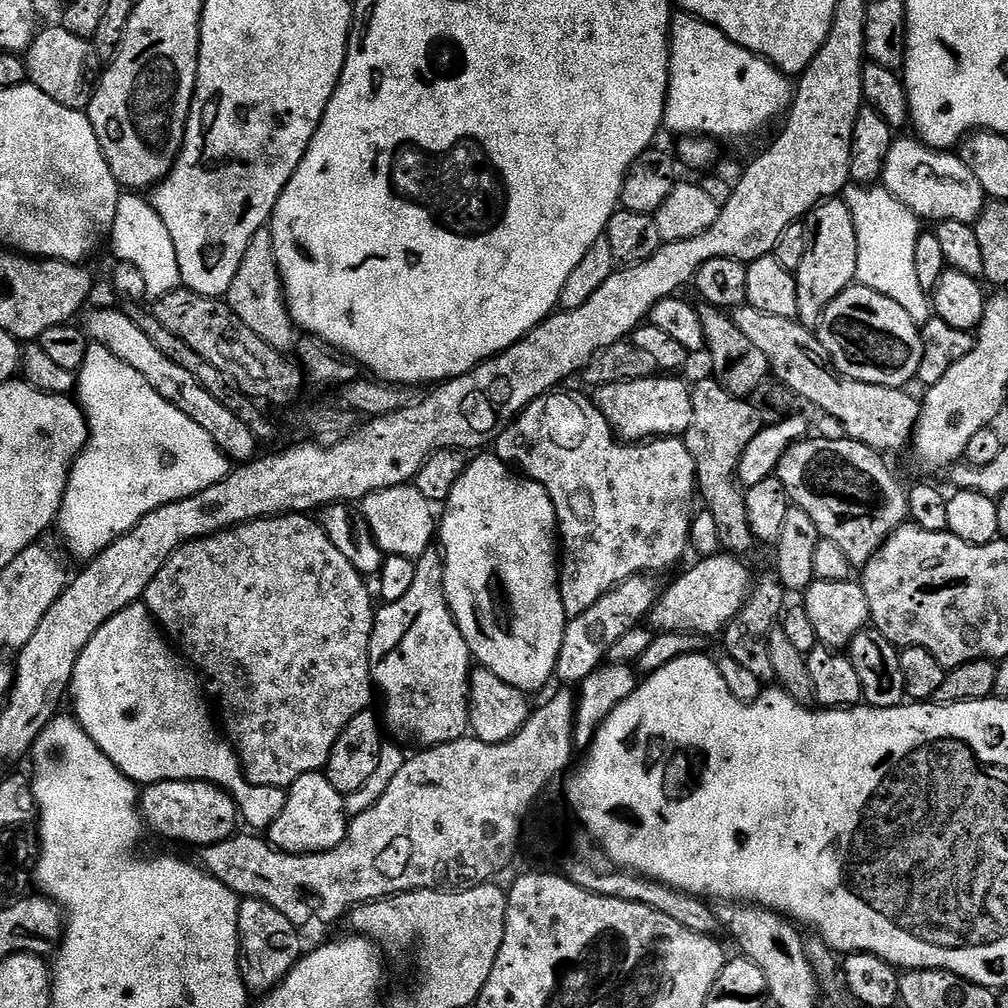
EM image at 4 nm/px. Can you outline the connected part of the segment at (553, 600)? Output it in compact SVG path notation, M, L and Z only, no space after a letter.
M491 455L480 456L477 460L475 458L469 459L462 478L458 478L454 490L448 495L446 501L448 509L444 512L444 520L442 516L438 524L438 544L444 557L444 597L448 603L448 608L452 611L452 617L462 630L462 638L466 638L468 648L471 650L473 657L483 667L489 668L494 674L498 674L498 678L502 678L502 682L510 682L510 686L514 686L518 690L535 694L539 688L547 686L548 679L551 681L555 677L558 654L562 650L562 638L570 619L564 613L564 603L560 597L561 561L558 559L556 511L550 494L543 486L538 482L529 480L527 476L519 471L513 470L500 459L499 455Z

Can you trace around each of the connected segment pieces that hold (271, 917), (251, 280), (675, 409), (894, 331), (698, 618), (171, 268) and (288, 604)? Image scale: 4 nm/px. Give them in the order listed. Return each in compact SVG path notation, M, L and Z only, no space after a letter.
M251 898L240 901L238 910L238 934L240 935L240 973L249 993L267 994L275 990L290 974L290 970L300 961L302 947L297 925L282 914L282 910L274 910L270 902L262 902Z
M271 227L260 228L258 234L250 238L250 246L246 246L246 254L242 254L242 266L238 266L234 282L230 282L226 303L232 307L234 314L238 314L238 318L242 318L242 322L246 322L246 326L250 326L250 330L254 330L254 334L258 334L258 338L274 346L274 350L288 354L297 347L298 329L284 299L284 283L274 254Z
M653 374L651 376L643 376L640 380L623 380L622 382L614 382L607 384L601 388L595 389L594 399L596 405L600 407L604 417L608 420L608 424L612 427L612 431L616 433L619 439L625 442L647 442L653 438L676 438L687 432L690 422L692 421L692 390L689 381L679 380L676 374Z
M853 286L838 294L826 306L826 314L822 314L818 335L822 346L826 346L826 354L830 354L832 368L851 380L887 388L905 387L915 379L921 365L919 325L898 302L886 298L886 294L878 294L878 290Z
M717 554L697 559L693 568L686 569L669 588L667 585L661 591L659 600L652 607L651 627L661 632L692 632L696 636L719 637L752 595L754 575L752 576L751 570L740 560L743 559L732 554Z
M140 194L121 195L118 210L114 214L114 226L110 233L110 245L116 251L117 261L129 260L142 270L149 294L169 292L181 287L178 270L178 254L174 254L174 238L162 222L162 218L147 199Z
M308 514L266 516L263 520L251 520L239 524L236 528L228 528L225 532L192 540L169 558L166 566L158 570L154 582L150 582L150 586L144 591L143 603L148 605L161 629L175 641L179 651L186 657L187 663L197 673L202 674L203 683L214 704L216 699L215 707L222 721L223 735L236 749L236 757L240 759L240 767L244 769L244 777L254 786L287 790L294 782L298 782L298 778L302 778L302 774L323 770L328 765L330 750L334 750L334 742L338 742L338 734L346 730L346 722L350 722L354 714L365 711L371 705L368 703L372 700L372 692L374 696L372 667L368 661L374 623L372 596L364 585L367 584L365 577L361 576L358 570L354 570L350 562L346 562L342 550L338 550L338 546L330 542L323 527L317 521L315 524L312 519L313 517Z

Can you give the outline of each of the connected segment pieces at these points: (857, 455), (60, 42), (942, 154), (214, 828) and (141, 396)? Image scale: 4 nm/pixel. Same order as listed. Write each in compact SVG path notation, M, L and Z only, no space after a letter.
M805 438L791 444L782 454L775 476L786 486L789 501L795 507L806 510L818 526L823 539L834 542L850 558L853 569L863 569L865 564L878 554L885 540L897 532L909 519L908 494L905 485L900 485L892 477L890 469L884 465L885 457L876 449L866 446L857 440L841 438L841 440L812 440Z
M62 26L41 27L26 53L28 79L46 98L54 98L67 108L87 110L96 93L97 83L102 75L102 61L91 40L78 38Z
M893 139L890 154L886 154L884 163L884 189L894 194L894 198L898 198L898 202L905 204L921 221L953 220L975 225L984 209L986 197L982 186L978 186L978 178L970 174L970 166L966 166L955 151L941 150L919 139L911 139Z
M167 780L147 785L139 793L140 814L145 825L168 840L181 840L184 844L217 844L237 835L236 823L241 823L240 809L229 792L216 784L201 780Z
M93 343L86 354L86 362L82 362L78 373L79 392L78 403L83 408L84 415L88 417L88 444L83 452L77 456L75 464L72 465L72 472L68 475L66 494L58 517L58 529L60 528L61 534L64 535L69 550L80 559L80 562L87 562L102 550L106 550L106 546L110 546L110 542L122 538L122 534L126 534L131 528L138 526L138 522L142 522L142 518L146 518L146 514L150 514L150 510L158 510L158 506L163 504L178 502L182 498L190 498L194 494L214 486L214 482L228 476L230 471L229 457L216 444L214 438L210 438L210 434L206 434L206 430L202 430L202 426L198 426L198 422L189 418L178 405L162 398L162 394L158 394L158 390L154 390L154 386L150 386L150 382L146 382L146 378L134 366L130 366L122 358L118 358L113 352L106 350L101 344Z

